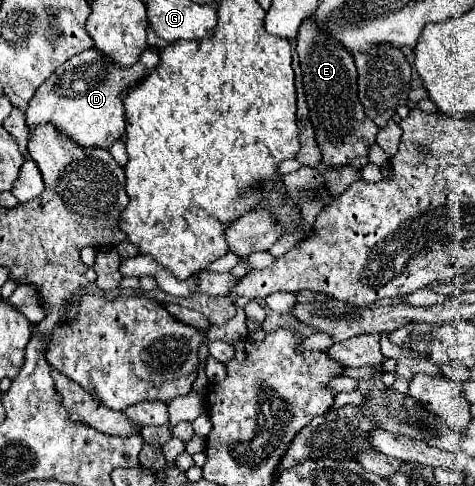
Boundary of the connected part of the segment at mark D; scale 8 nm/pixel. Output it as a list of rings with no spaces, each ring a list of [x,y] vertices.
[[[147,47],[139,61],[129,67],[119,67],[109,61],[97,49],[87,49],[71,57],[65,65],[55,69],[55,73],[37,89],[35,97],[27,107],[27,125],[53,123],[65,135],[69,135],[77,145],[83,147],[103,147],[109,149],[113,141],[123,135],[123,97],[133,85],[145,79],[159,63],[159,49]]]

